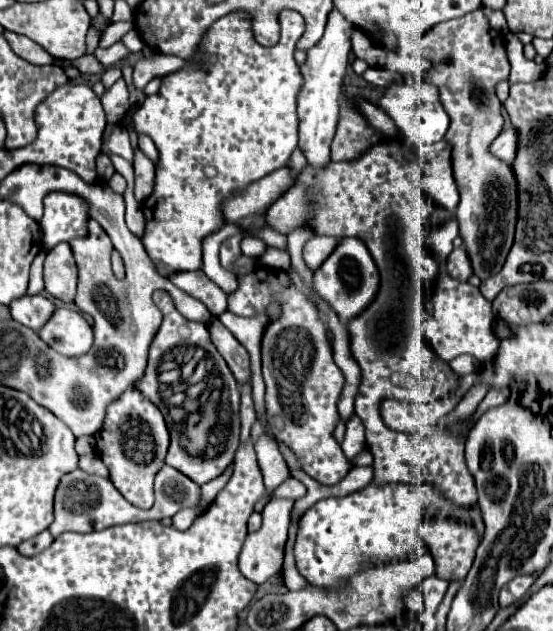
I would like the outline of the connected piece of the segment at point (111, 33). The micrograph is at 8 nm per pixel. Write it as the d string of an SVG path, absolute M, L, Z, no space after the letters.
M119 21L112 23L102 36L100 36L100 48L108 48L114 42L118 42L128 30L132 30L134 25L130 21Z

